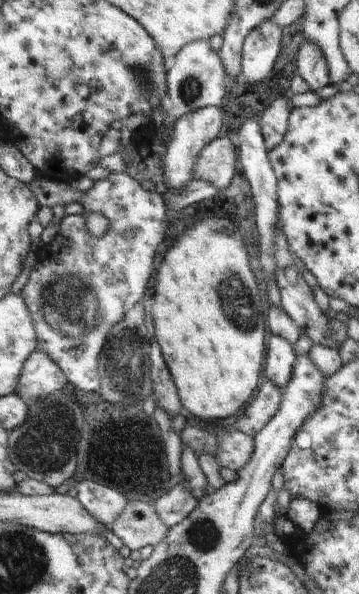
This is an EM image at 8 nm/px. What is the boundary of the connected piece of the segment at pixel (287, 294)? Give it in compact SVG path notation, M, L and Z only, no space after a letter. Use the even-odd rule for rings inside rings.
M275 214L275 232L273 232L273 238L271 238L271 246L273 246L273 262L275 262L275 284L277 284L277 290L279 290L279 302L281 302L281 308L285 310L285 314L291 318L291 322L295 324L297 330L303 330L305 336L309 336L309 340L315 344L321 344L321 346L329 346L329 348L337 348L337 344L333 344L331 340L325 338L325 330L327 330L327 316L323 316L319 310L317 310L317 304L313 300L313 290L307 288L303 276L301 276L301 270L295 266L297 260L295 256L289 252L289 246L287 246L287 240L285 240L285 234L283 234L283 224L279 222L279 214Z

